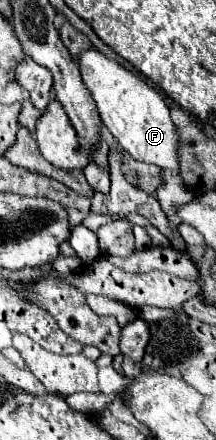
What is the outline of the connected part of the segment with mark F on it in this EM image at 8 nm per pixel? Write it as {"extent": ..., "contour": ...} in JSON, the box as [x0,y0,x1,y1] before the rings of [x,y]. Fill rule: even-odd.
{"extent":[79,48,195,214],"contour":[[[95,48],[79,56],[79,70],[85,86],[97,102],[103,124],[115,136],[119,146],[137,162],[155,164],[161,168],[161,186],[157,188],[157,200],[161,202],[161,208],[169,214],[175,208],[175,204],[191,202],[195,198],[195,192],[185,186],[185,180],[181,180],[179,134],[163,98],[135,74],[119,66],[115,60],[105,58]]]}

